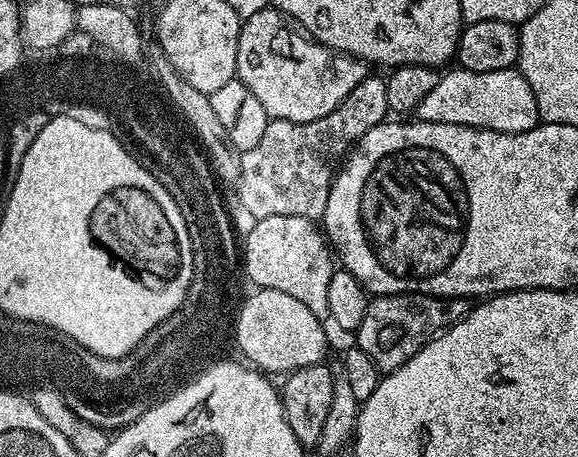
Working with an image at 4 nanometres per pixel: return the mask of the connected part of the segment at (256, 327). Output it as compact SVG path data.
M255 289L244 298L236 318L236 343L241 353L260 372L268 376L286 376L297 369L305 369L309 365L324 362L323 350L327 347L327 331L323 328L324 320L310 311L297 297L289 297L289 293L281 293L277 289Z

